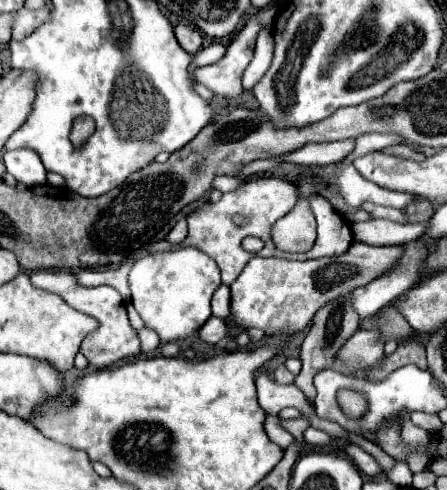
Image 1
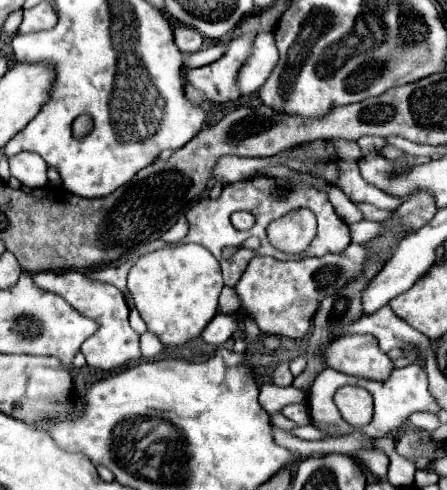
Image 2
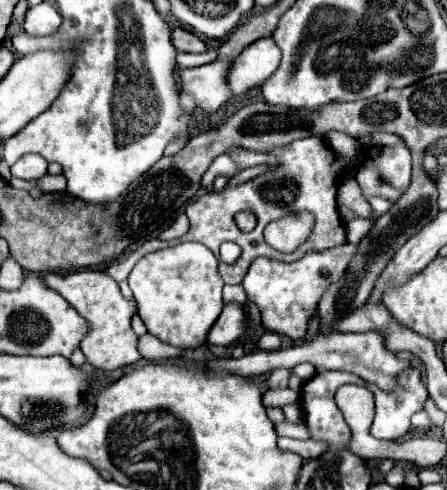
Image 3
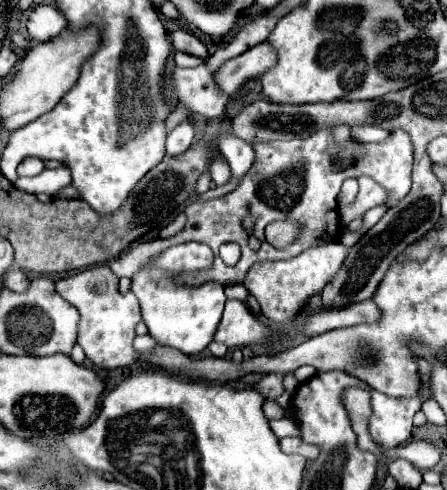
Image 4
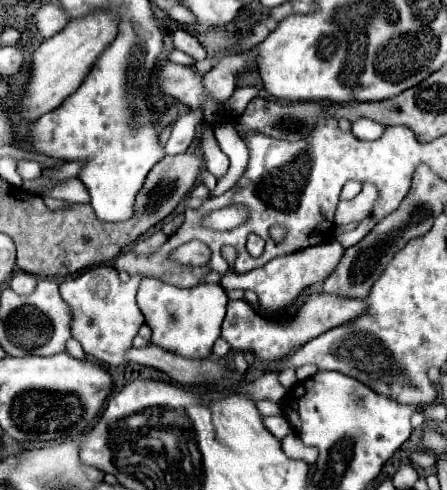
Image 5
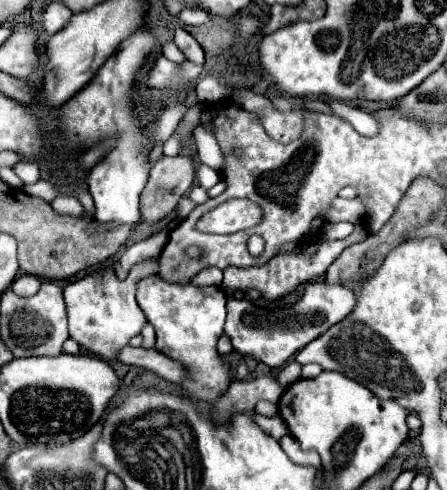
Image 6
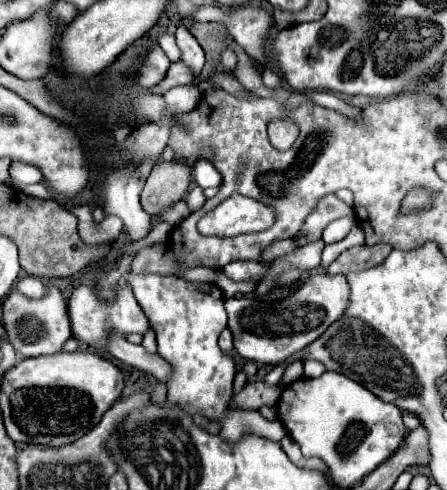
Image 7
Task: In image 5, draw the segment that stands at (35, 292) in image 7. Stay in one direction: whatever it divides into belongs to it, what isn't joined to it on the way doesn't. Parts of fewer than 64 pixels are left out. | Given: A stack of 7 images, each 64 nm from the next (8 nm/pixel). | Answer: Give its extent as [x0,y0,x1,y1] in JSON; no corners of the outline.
[10,272,38,294]

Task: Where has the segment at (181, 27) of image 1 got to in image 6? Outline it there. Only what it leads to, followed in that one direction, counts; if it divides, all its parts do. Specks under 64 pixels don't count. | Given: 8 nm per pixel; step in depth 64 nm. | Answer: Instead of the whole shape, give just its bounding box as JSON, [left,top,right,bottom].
[174,28,204,64]

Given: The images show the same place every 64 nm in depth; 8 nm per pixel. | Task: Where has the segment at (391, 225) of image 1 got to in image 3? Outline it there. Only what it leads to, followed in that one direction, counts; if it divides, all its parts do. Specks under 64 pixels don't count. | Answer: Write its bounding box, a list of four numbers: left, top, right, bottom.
[346,218,374,244]

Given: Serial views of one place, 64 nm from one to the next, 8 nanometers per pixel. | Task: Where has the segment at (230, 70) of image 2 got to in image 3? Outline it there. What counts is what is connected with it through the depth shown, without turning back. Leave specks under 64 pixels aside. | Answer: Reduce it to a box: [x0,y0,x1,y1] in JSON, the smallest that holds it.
[180,60,232,114]

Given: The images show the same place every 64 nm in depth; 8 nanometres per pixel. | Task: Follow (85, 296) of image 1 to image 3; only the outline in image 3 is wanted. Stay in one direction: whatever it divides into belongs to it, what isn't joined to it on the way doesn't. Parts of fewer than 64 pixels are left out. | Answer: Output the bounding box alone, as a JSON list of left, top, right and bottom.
[46,270,142,370]

